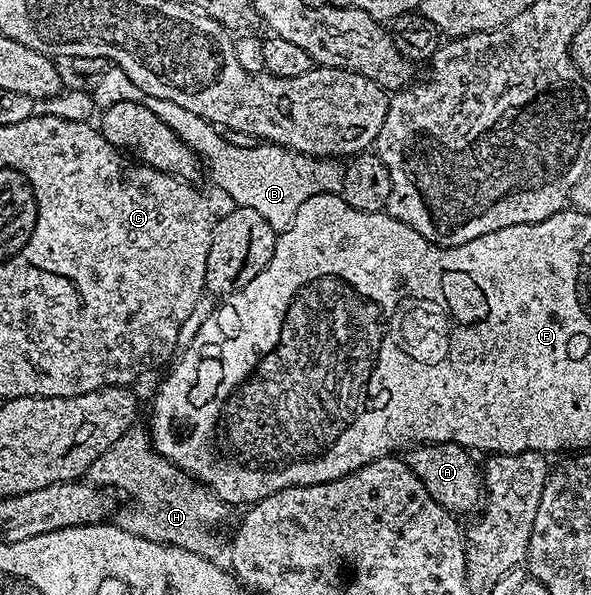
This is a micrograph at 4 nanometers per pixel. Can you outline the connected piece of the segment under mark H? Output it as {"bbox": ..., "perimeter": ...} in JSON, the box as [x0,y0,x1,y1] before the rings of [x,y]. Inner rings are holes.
{"bbox":[87,429,217,556],"perimeter":[[[130,429],[103,457],[95,457],[87,472],[94,487],[126,491],[133,498],[133,515],[123,527],[132,535],[155,543],[182,547],[196,555],[208,556],[217,547],[217,539],[208,531],[208,515],[215,499],[204,486],[190,479],[169,459],[158,454],[148,430]]]}

